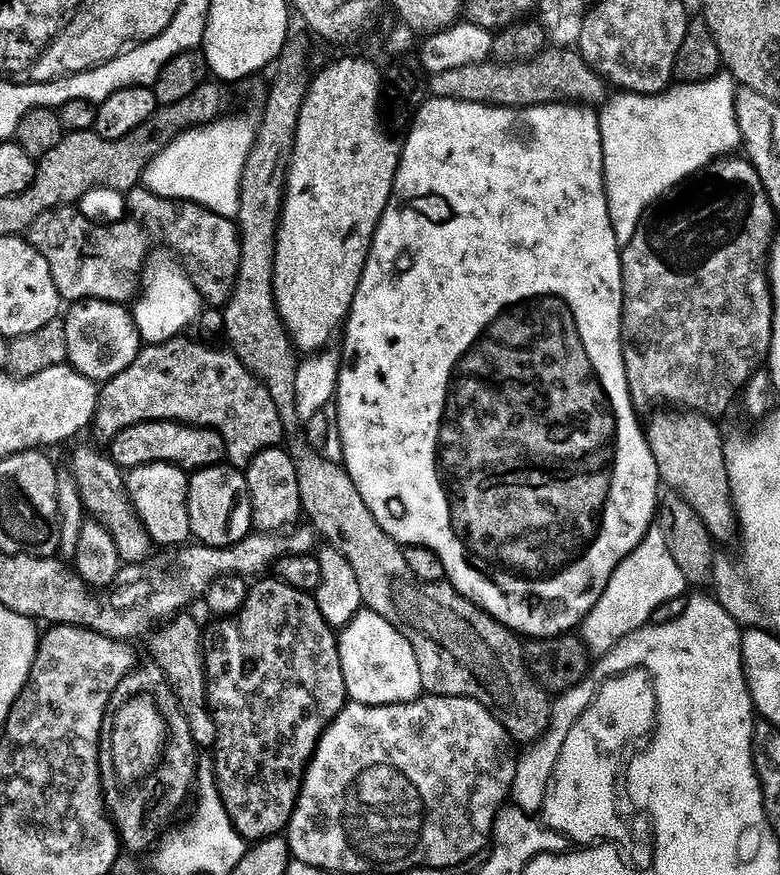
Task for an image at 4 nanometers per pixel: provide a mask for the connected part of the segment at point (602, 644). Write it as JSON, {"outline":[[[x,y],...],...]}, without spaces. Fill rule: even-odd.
{"outline":[[[668,510],[661,511],[642,543],[620,563],[618,570],[613,574],[612,580],[608,583],[608,588],[604,592],[604,597],[597,602],[594,610],[582,625],[582,638],[591,649],[612,649],[620,641],[626,639],[628,634],[642,630],[643,627],[652,624],[654,620],[652,615],[659,608],[666,607],[671,600],[676,600],[684,591],[689,591],[689,588],[690,585],[682,572],[682,566],[678,566],[678,562],[672,553],[672,513]]]}

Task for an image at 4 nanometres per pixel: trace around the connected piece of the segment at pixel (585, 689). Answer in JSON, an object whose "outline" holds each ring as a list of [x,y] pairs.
{"outline":[[[584,682],[575,685],[574,688],[562,695],[557,701],[553,701],[549,715],[549,729],[560,730],[560,734],[546,734],[542,740],[538,741],[530,750],[528,758],[521,759],[518,766],[517,782],[513,788],[512,800],[515,807],[534,816],[543,813],[547,808],[548,797],[551,796],[553,774],[556,774],[560,763],[560,756],[564,750],[564,742],[568,740],[568,733],[572,732],[573,726],[584,716],[591,707],[592,694],[590,688]]]}

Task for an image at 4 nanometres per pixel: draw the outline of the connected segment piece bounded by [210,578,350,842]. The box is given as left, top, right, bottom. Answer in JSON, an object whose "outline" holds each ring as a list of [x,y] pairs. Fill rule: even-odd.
{"outline":[[[261,579],[261,584],[251,589],[246,607],[238,616],[238,628],[244,630],[248,648],[252,648],[252,672],[248,672],[248,680],[210,680],[210,700],[220,700],[220,705],[214,709],[216,723],[223,726],[224,716],[228,716],[228,723],[236,724],[236,740],[232,740],[236,789],[227,797],[228,811],[240,835],[252,842],[279,836],[287,829],[300,800],[308,763],[324,731],[350,700],[340,642],[322,614],[315,595],[298,590],[283,579],[268,579]]]}

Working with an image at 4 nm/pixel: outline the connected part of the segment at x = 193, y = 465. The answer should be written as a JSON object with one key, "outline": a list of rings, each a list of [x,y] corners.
{"outline":[[[151,420],[119,429],[110,455],[121,470],[141,468],[147,464],[175,464],[185,470],[214,468],[225,463],[228,444],[223,432],[214,428],[197,428],[194,424],[177,424],[175,420]]]}

